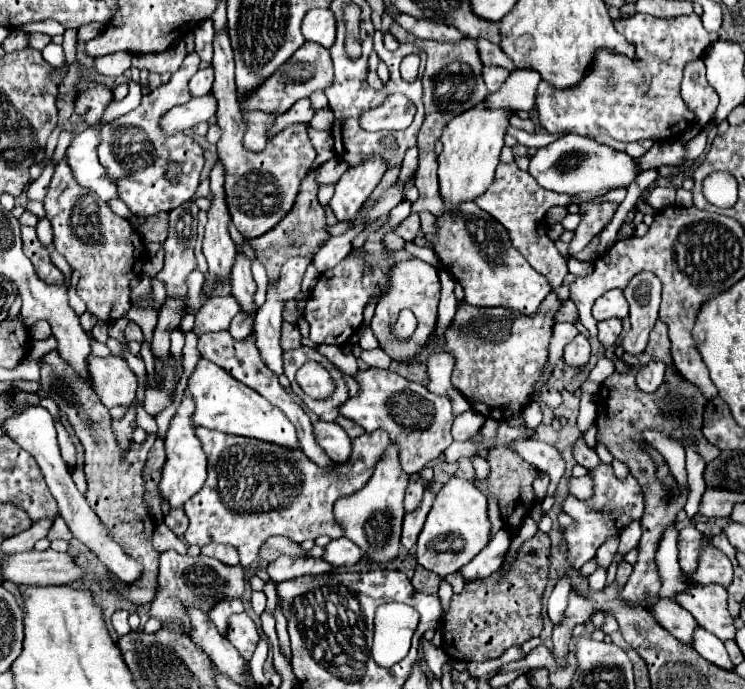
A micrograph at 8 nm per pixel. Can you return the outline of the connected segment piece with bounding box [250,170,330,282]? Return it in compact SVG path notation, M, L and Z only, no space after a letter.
M314 170L302 180L294 208L270 232L266 232L266 236L258 236L250 240L250 246L254 248L256 258L264 264L270 282L276 282L280 278L280 266L290 256L314 256L322 248L322 244L330 238L330 234L324 230L326 226L324 208L318 204L316 192L318 192L318 182L316 182L316 170Z

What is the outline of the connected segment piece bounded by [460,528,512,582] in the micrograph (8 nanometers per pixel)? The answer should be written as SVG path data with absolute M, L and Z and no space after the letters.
M500 528L494 538L490 540L490 544L470 562L466 564L466 568L460 570L460 576L464 578L464 582L472 582L472 580L484 580L486 576L492 576L504 562L504 554L510 546L510 536L512 532L508 528Z

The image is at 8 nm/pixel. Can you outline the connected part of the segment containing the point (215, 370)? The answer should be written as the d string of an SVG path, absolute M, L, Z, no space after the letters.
M200 358L190 380L188 390L196 402L194 422L196 426L204 426L210 430L220 430L234 436L246 436L264 440L276 446L284 446L288 450L300 450L296 428L286 418L282 410L272 406L266 398L262 398L258 392L246 388L244 384L238 384L230 374L222 372L216 364L210 364L210 360Z

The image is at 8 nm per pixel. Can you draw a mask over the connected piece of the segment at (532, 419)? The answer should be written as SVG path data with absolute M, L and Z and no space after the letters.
M532 402L528 408L522 410L522 422L528 424L528 428L538 428L538 424L542 422L542 410L538 402Z

